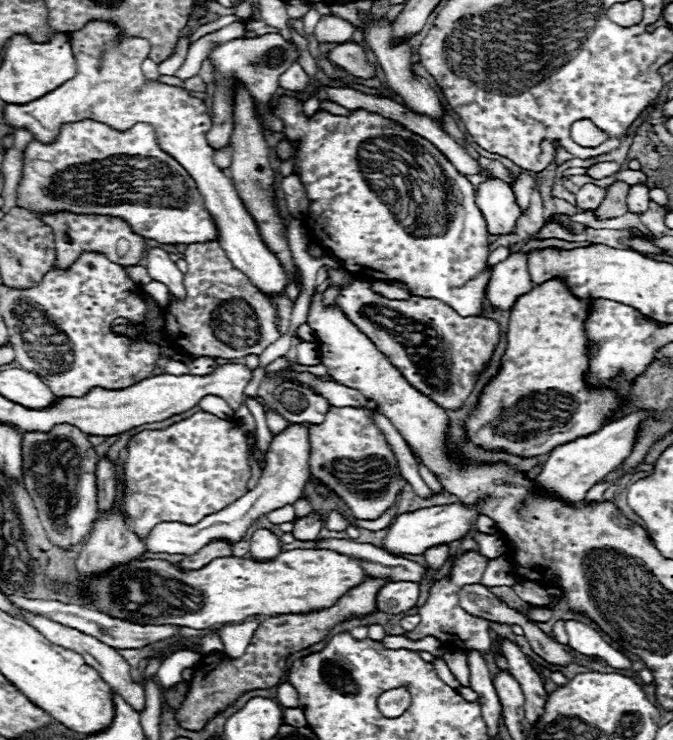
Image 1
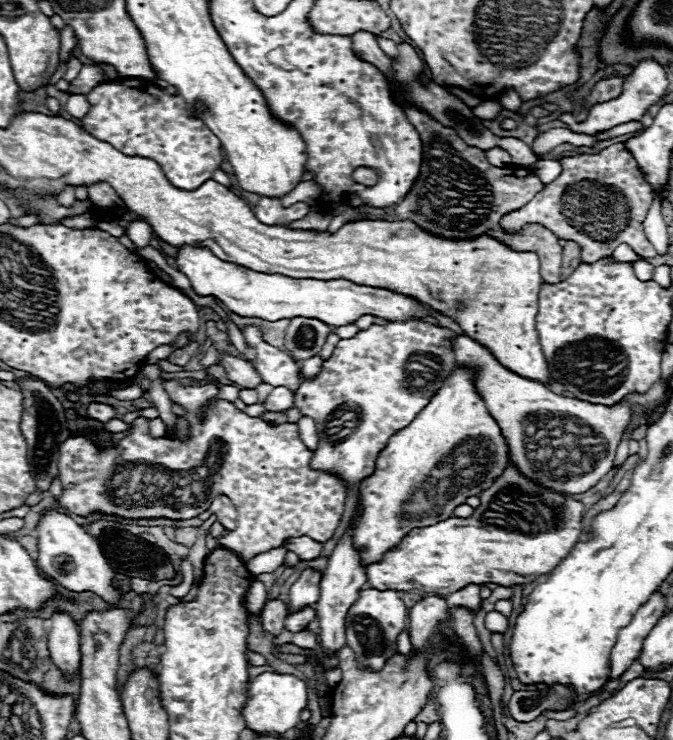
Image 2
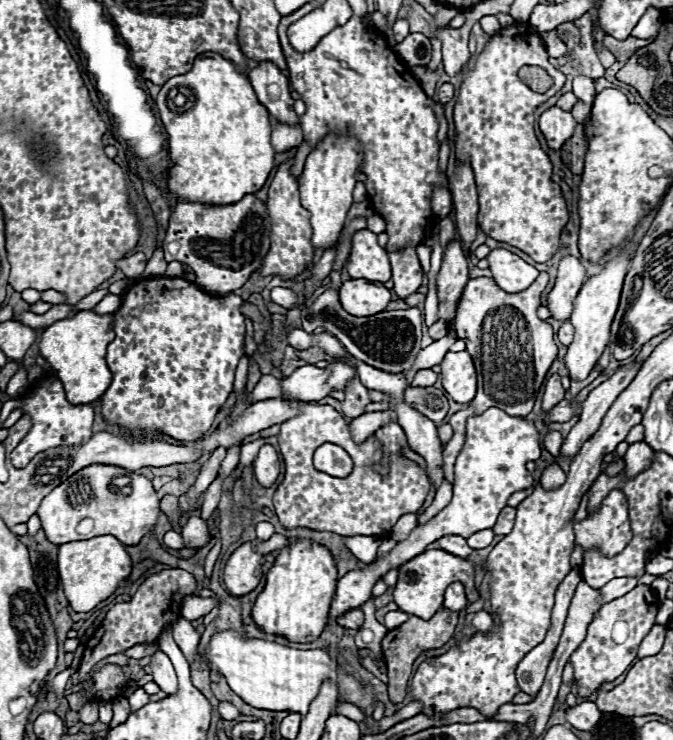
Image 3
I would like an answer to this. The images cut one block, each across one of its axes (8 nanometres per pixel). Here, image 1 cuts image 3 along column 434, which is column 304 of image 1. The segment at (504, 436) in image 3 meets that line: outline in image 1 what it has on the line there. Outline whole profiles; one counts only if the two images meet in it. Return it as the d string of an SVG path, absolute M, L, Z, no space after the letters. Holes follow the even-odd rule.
M310 512L310 514L306 514L304 518L294 520L292 524L294 524L294 530L292 530L294 538L306 542L306 540L314 540L314 536L320 534L324 522L322 522L322 514L318 514L318 512Z

